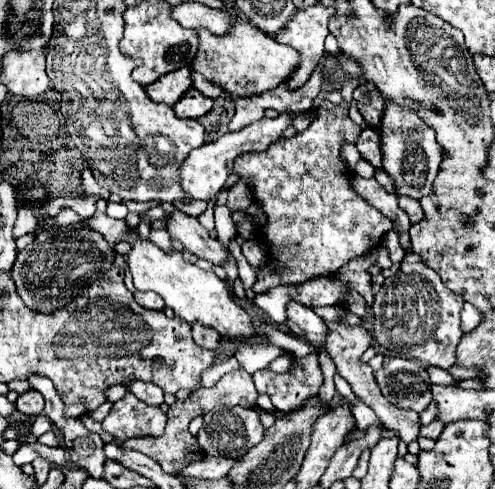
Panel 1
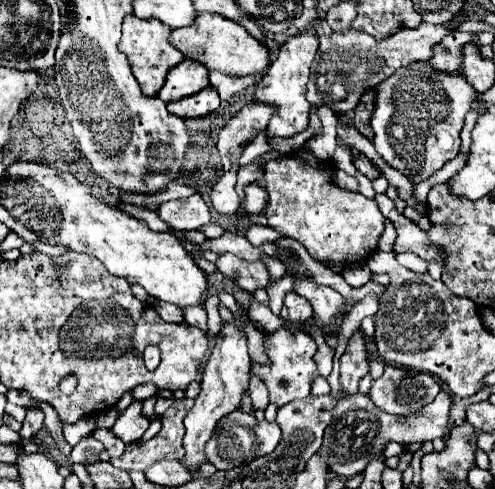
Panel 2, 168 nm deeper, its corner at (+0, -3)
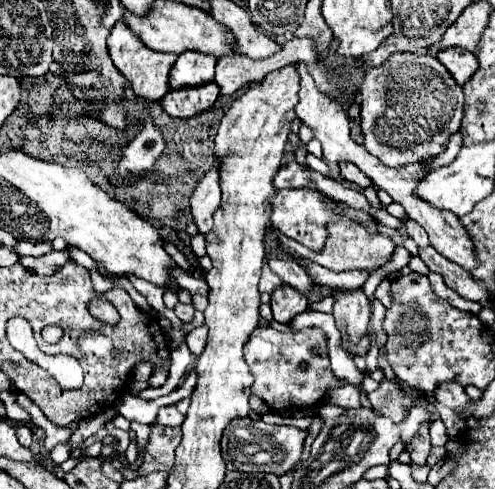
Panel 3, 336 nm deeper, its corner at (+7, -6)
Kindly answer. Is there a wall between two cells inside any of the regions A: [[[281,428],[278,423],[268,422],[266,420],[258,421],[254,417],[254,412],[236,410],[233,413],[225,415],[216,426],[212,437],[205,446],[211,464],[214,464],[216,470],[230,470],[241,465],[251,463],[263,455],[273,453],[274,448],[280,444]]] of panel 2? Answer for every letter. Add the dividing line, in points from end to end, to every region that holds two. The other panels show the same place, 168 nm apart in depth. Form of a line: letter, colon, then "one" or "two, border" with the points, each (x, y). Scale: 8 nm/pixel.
A: one

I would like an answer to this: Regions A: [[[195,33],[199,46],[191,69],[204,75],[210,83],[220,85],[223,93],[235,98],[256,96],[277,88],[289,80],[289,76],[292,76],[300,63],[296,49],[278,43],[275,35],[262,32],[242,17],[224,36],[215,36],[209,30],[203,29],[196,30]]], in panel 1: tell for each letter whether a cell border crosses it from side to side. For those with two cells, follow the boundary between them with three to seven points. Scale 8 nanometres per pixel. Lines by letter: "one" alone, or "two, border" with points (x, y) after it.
A: one

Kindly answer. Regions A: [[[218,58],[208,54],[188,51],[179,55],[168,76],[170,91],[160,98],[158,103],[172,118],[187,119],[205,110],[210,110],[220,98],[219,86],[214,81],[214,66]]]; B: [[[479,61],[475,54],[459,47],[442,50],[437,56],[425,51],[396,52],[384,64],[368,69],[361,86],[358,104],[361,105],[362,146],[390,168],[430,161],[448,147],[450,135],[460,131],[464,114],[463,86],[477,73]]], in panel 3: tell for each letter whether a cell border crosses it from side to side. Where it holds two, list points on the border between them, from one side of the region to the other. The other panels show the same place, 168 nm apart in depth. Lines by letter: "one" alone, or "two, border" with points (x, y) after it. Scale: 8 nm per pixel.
A: two, border (213, 81), (208, 81), (195, 87), (170, 91)
B: two, border (437, 57), (450, 75), (462, 86)

